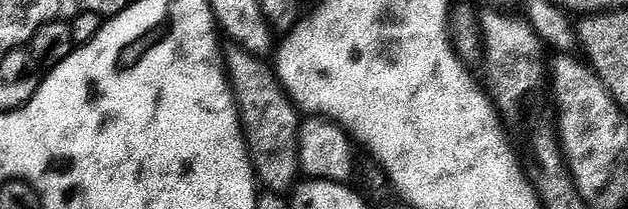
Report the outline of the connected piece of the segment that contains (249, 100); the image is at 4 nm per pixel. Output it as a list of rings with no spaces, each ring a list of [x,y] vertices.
[[[236,44],[230,47],[223,54],[229,85],[240,87],[241,78],[249,78],[249,90],[234,89],[233,99],[237,102],[241,129],[245,132],[245,142],[249,146],[249,157],[253,160],[256,177],[264,185],[266,182],[270,191],[288,191],[298,181],[301,169],[297,155],[299,111],[277,81],[276,73],[272,69],[261,70],[262,59],[258,55],[247,52]]]

